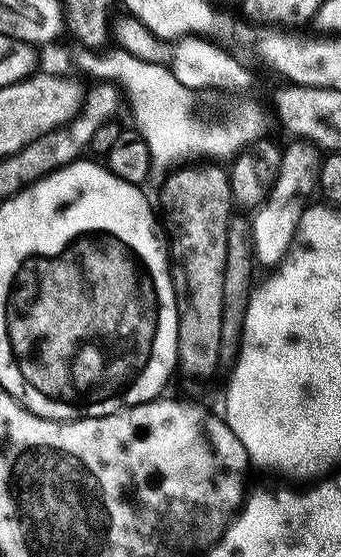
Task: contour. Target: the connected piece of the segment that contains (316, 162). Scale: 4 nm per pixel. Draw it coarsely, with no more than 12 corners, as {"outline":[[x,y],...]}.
{"outline":[[281,149],[269,196],[252,216],[254,259],[267,270],[296,243],[324,156]]}

